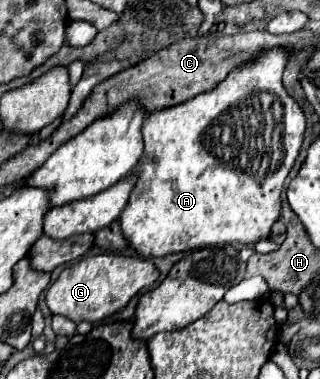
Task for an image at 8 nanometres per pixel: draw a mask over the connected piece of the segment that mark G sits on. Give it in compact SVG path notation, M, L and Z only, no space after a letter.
M98 254L98 256L84 256L76 264L62 270L58 280L46 290L46 304L52 314L66 316L80 322L98 322L106 316L112 316L126 308L126 304L142 290L152 288L160 278L156 266L138 256L124 256L124 254Z

